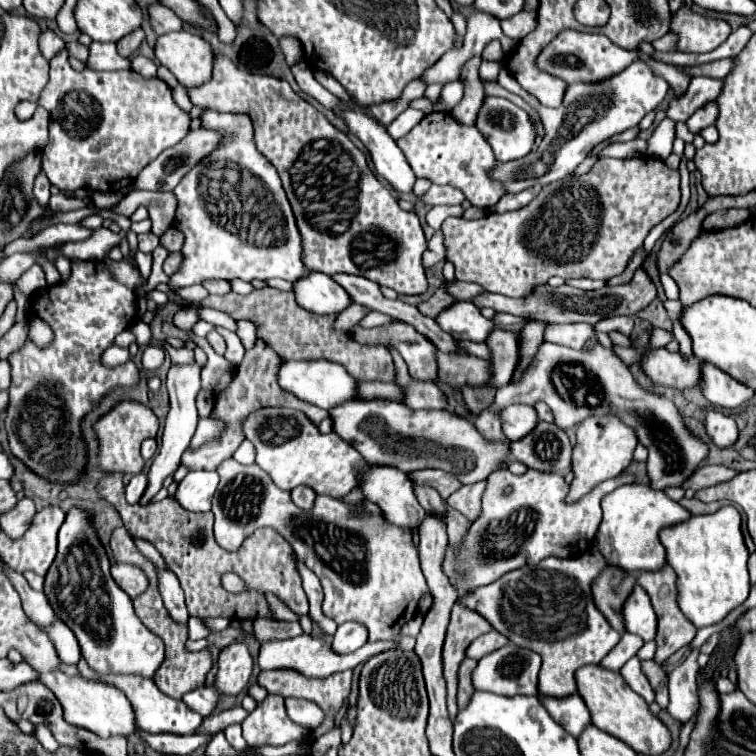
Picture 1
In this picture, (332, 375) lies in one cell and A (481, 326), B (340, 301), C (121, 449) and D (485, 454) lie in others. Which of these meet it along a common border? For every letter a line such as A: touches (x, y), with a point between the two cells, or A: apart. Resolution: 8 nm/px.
A: apart
B: apart
C: apart
D: touches (340, 402)

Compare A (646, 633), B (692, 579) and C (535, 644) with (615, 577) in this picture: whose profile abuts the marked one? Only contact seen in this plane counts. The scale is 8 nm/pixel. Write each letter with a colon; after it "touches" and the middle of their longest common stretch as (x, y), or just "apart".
A: touches (622, 605)
B: apart
C: touches (597, 606)

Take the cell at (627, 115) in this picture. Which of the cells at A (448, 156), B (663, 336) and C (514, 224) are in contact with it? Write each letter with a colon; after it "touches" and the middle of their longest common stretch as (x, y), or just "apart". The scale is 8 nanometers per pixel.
A: touches (497, 178)
B: apart
C: touches (557, 180)

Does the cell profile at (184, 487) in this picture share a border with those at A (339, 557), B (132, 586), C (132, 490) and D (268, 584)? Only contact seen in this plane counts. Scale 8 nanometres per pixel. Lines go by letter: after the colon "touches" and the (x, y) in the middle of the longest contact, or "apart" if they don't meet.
A: touches (215, 491)
B: apart
C: apart
D: touches (188, 509)

